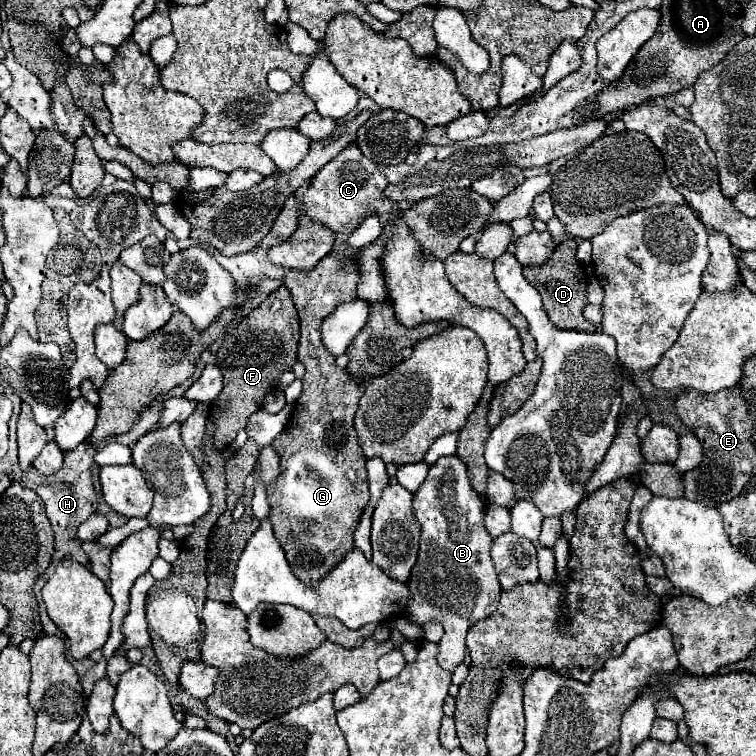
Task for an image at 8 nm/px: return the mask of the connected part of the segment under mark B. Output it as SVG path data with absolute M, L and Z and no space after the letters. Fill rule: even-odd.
M457 455L437 459L413 495L413 513L421 523L421 545L417 563L407 581L411 595L405 617L417 625L429 621L443 625L445 633L439 641L437 661L447 671L463 663L469 627L491 617L501 595L501 585L489 555L493 537L485 533L485 507L489 507L489 503L475 493L467 477L467 467Z

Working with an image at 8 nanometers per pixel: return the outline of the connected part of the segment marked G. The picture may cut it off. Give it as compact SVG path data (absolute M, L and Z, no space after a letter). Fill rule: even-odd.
M335 253L325 255L311 271L287 271L285 287L301 319L299 361L305 365L303 393L295 403L293 415L279 437L271 443L281 459L279 477L269 483L269 519L293 573L307 585L329 573L353 545L357 521L369 503L369 483L365 455L353 425L359 397L365 387L335 367L335 357L321 341L321 321L341 303L353 301L359 281L357 265L341 267Z

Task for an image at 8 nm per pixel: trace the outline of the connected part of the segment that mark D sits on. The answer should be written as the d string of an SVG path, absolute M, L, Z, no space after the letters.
M567 239L555 249L553 257L549 261L545 261L545 265L541 265L541 267L527 267L527 269L523 269L523 275L527 277L527 281L543 297L545 313L547 313L547 317L551 319L551 323L555 327L593 333L595 325L589 323L583 317L583 307L587 305L587 275L585 275L585 269L577 261L575 255L577 255L577 241L575 239Z

